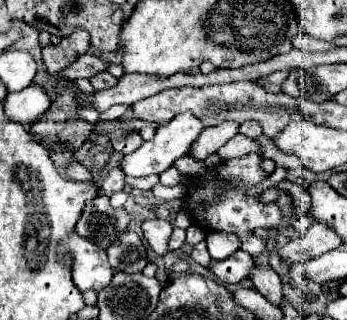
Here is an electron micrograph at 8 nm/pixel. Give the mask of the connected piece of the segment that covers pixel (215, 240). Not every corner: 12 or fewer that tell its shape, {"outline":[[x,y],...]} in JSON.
{"outline":[[208,233],[212,259],[226,259],[240,249],[232,233]]}

